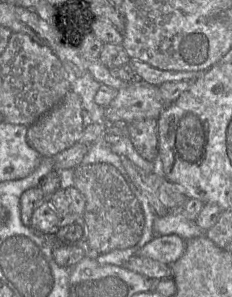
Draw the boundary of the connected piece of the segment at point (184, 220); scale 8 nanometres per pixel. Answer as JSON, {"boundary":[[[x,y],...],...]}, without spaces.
{"boundary":[[[184,207],[163,217],[156,215],[153,230],[155,236],[175,234],[185,241],[203,236],[206,233],[197,225],[196,221],[187,218]]]}

